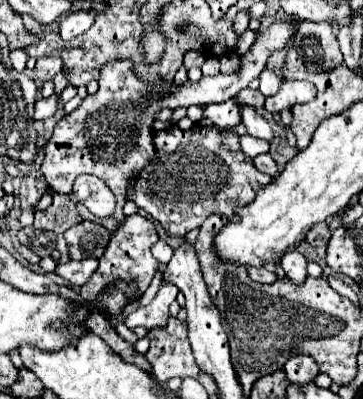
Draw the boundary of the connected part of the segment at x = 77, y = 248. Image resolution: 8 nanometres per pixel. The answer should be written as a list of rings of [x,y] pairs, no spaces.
[[[80,222],[66,230],[66,244],[70,260],[100,258],[110,242],[110,232],[92,222]]]

